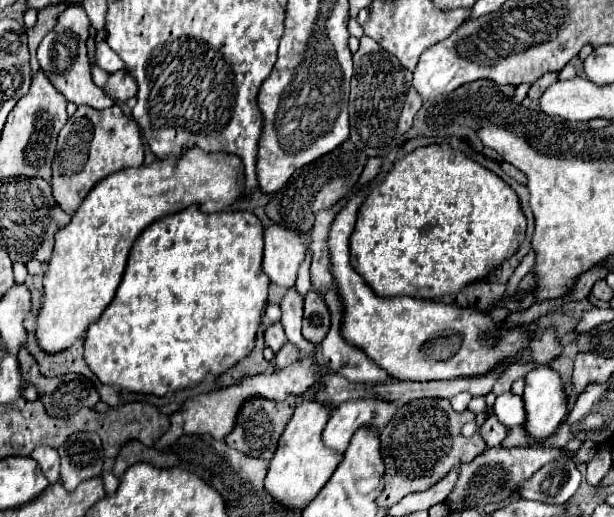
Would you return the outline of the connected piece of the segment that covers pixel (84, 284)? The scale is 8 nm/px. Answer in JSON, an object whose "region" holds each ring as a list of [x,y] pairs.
{"region":[[[188,150],[182,158],[166,158],[156,160],[150,166],[128,168],[108,178],[100,180],[90,194],[84,198],[80,208],[72,214],[72,220],[56,232],[56,244],[52,258],[48,262],[48,270],[44,276],[44,300],[38,314],[36,324],[36,342],[46,354],[58,354],[60,350],[70,348],[78,338],[84,336],[88,326],[104,312],[104,308],[112,302],[114,292],[122,280],[128,252],[134,240],[142,234],[150,222],[168,216],[172,212],[180,212],[192,204],[198,204],[206,214],[220,212],[232,206],[242,194],[242,162],[228,154],[206,154],[202,150]]]}

